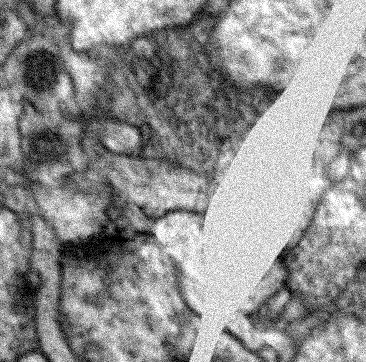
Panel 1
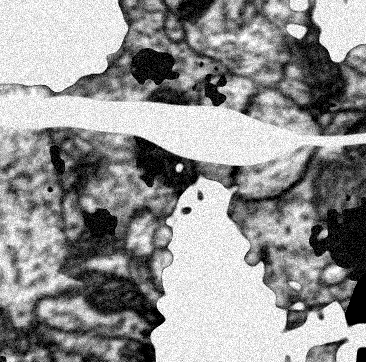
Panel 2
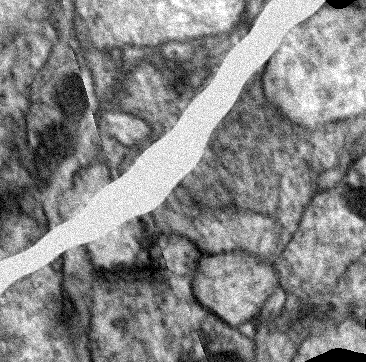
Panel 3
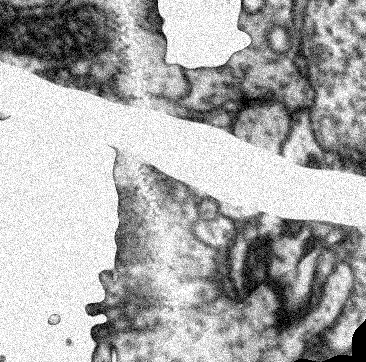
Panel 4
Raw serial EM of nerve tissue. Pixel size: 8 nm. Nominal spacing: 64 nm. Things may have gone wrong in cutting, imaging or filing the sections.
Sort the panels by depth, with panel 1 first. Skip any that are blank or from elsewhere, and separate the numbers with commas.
1, 3, 2, 4

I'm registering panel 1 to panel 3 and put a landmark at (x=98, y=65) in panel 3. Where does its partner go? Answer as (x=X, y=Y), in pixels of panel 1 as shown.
(x=78, y=70)

